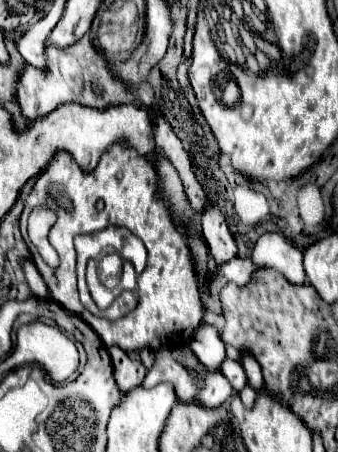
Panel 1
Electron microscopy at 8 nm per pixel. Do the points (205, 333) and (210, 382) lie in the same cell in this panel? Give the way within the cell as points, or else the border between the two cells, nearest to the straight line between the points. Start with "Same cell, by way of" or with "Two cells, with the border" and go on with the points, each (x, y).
Two cells, with the border (199, 365), (203, 366), (208, 372), (212, 373), (220, 370)

